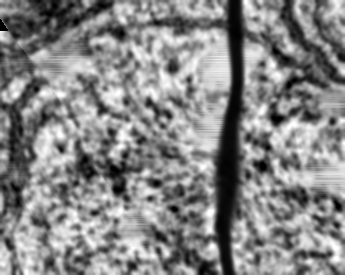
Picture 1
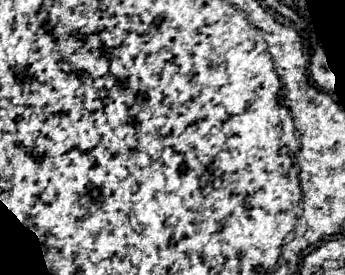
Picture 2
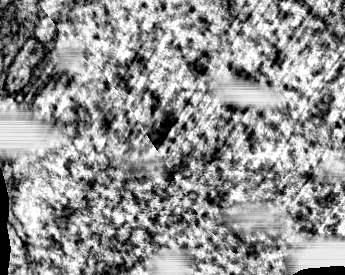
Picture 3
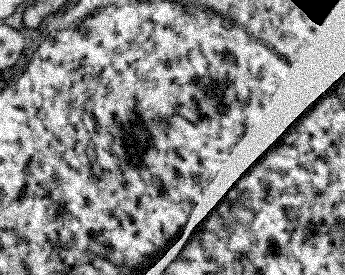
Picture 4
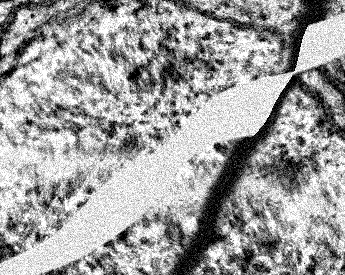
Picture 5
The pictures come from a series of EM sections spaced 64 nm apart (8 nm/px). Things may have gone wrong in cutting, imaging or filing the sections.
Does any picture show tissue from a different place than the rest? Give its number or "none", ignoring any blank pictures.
none

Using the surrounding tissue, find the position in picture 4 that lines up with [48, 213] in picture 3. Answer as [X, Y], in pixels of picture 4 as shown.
[10, 151]

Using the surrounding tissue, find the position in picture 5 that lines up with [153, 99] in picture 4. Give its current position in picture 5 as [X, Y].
[145, 118]

